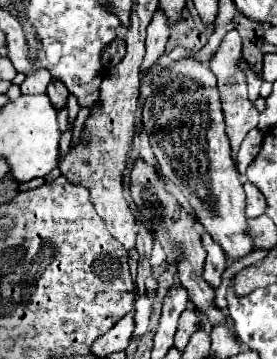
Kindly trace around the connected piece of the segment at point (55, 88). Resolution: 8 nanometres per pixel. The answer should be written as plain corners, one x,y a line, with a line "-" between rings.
58,80
50,82
48,84
48,98
50,98
50,102
54,102
56,110
62,110
66,106
66,102
68,102
66,86
62,86
62,82
58,82

